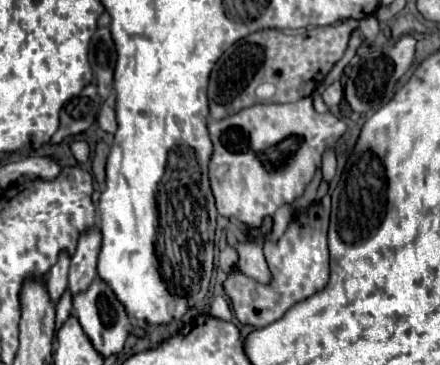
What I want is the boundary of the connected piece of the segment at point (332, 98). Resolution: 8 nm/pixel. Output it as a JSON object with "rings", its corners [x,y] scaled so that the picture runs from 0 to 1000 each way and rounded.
{"rings":[[[766,222],[766,227],[748,233],[743,249],[734,255],[734,271],[748,288],[748,299],[766,299],[770,282],[775,282],[775,271],[780,271],[780,238],[775,238],[775,227]]]}

